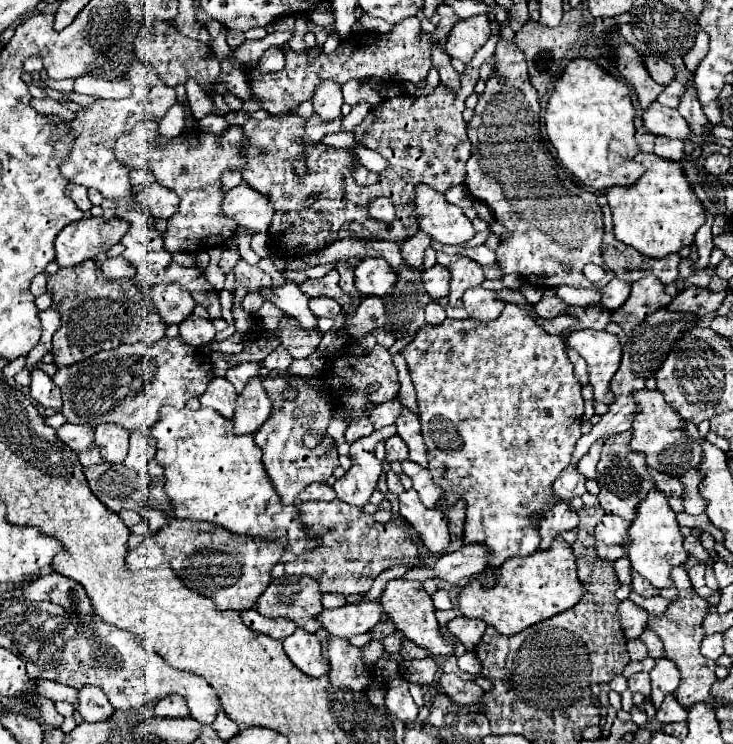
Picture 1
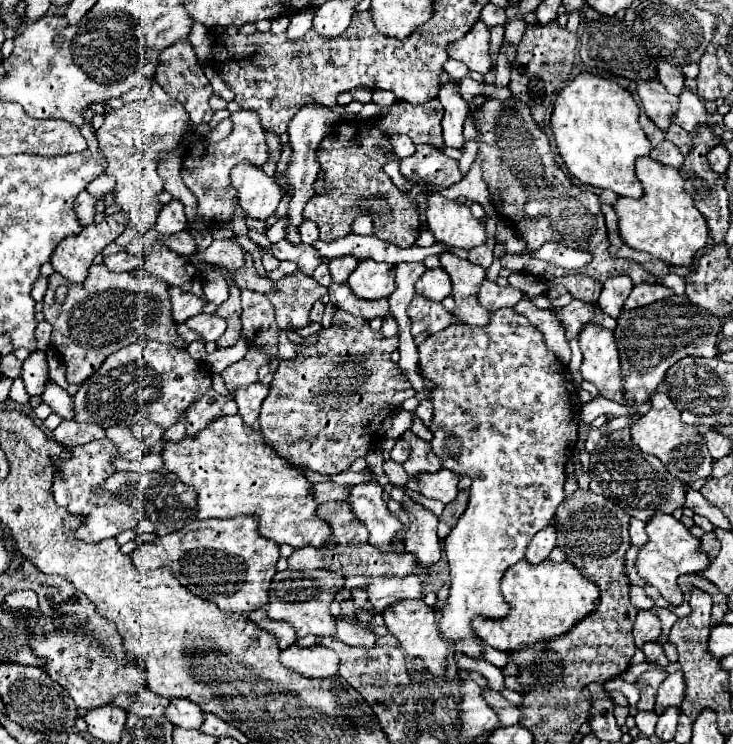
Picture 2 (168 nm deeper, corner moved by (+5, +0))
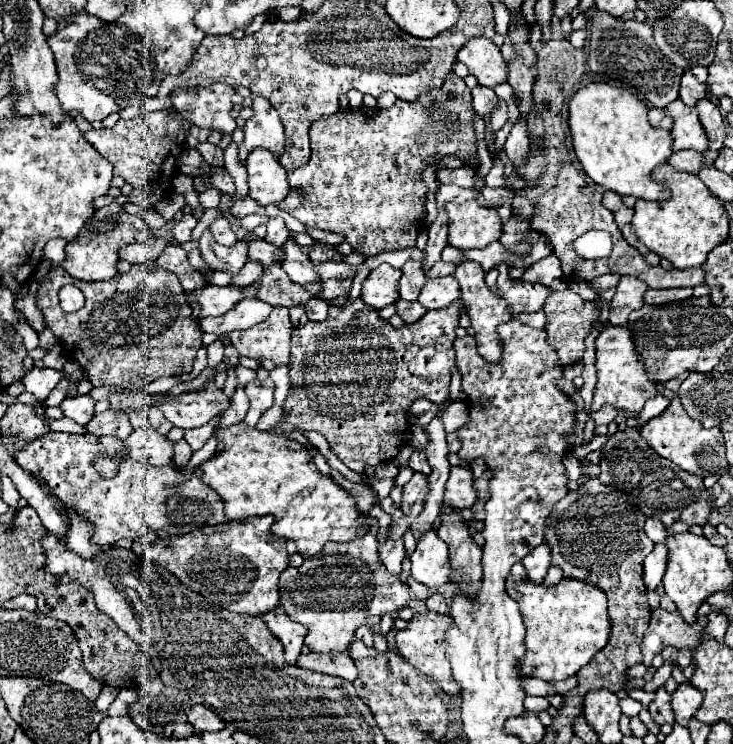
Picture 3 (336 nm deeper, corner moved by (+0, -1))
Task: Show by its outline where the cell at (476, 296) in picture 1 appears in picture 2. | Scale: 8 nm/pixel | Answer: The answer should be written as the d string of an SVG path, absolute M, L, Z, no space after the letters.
M484 280L482 282L482 288L480 288L480 294L478 294L478 300L484 308L488 310L498 310L498 308L504 308L504 306L516 306L520 300L524 298L524 292L514 288L514 286L498 286L496 282L490 282L490 280Z

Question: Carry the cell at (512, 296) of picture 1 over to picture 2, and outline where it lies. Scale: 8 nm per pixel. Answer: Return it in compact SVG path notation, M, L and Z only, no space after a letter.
M522 300L514 306L514 310L526 318L532 320L534 326L540 328L540 332L546 336L546 346L550 346L550 350L564 362L570 362L570 346L568 340L564 336L564 328L558 322L558 318L554 316L552 310L540 310L536 308L530 300Z

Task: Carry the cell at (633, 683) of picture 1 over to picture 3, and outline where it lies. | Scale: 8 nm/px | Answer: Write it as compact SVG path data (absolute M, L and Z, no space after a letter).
M659 687L655 691L655 699L651 701L649 705L649 713L653 717L653 721L657 725L663 725L663 723L673 723L675 717L673 717L673 711L671 711L671 705L669 705L669 693L665 687Z

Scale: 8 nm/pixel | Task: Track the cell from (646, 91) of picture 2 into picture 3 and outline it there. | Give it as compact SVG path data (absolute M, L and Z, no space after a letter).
M675 99L671 105L665 107L665 113L673 117L673 149L695 149L705 151L707 149L707 137L699 123L697 109L683 105L681 99Z

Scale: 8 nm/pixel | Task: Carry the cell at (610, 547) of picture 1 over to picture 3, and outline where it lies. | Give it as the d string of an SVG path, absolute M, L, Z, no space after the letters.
M651 517L651 519L645 521L645 533L647 533L647 537L649 537L653 543L663 543L665 537L667 537L667 529L665 529L663 523L661 523L659 519L655 519L655 517Z

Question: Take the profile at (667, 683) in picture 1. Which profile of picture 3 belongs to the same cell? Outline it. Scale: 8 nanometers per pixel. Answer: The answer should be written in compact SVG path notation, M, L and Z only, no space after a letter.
M681 683L673 695L671 695L671 709L675 713L675 719L687 727L689 719L697 711L699 703L703 701L699 689L695 689L691 683Z

